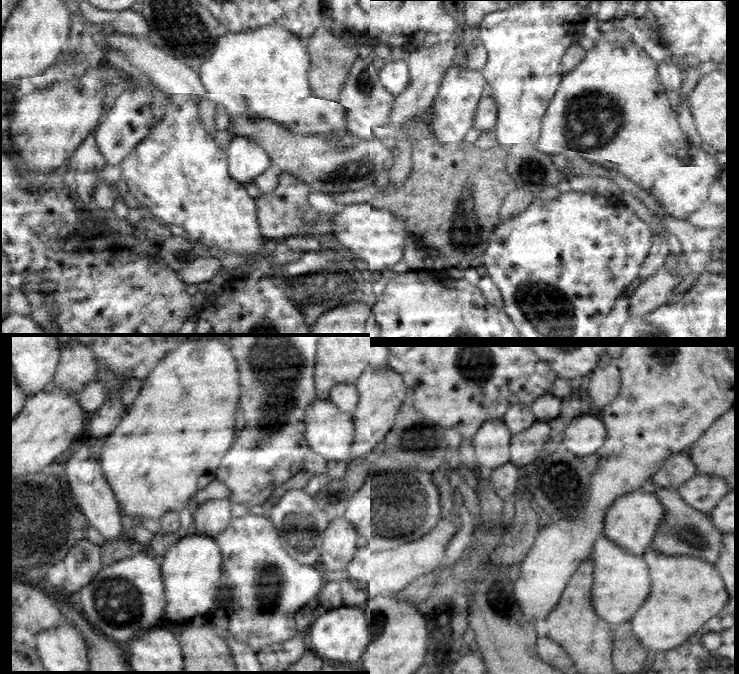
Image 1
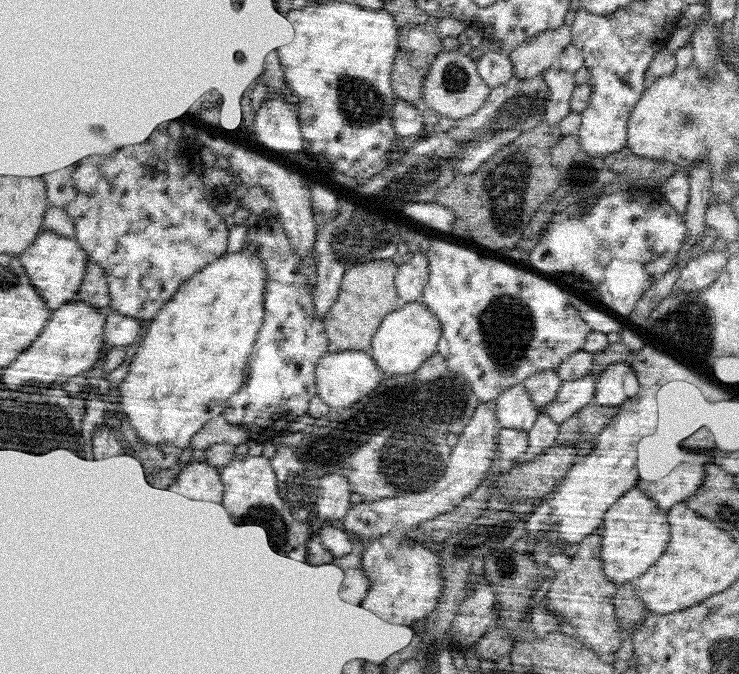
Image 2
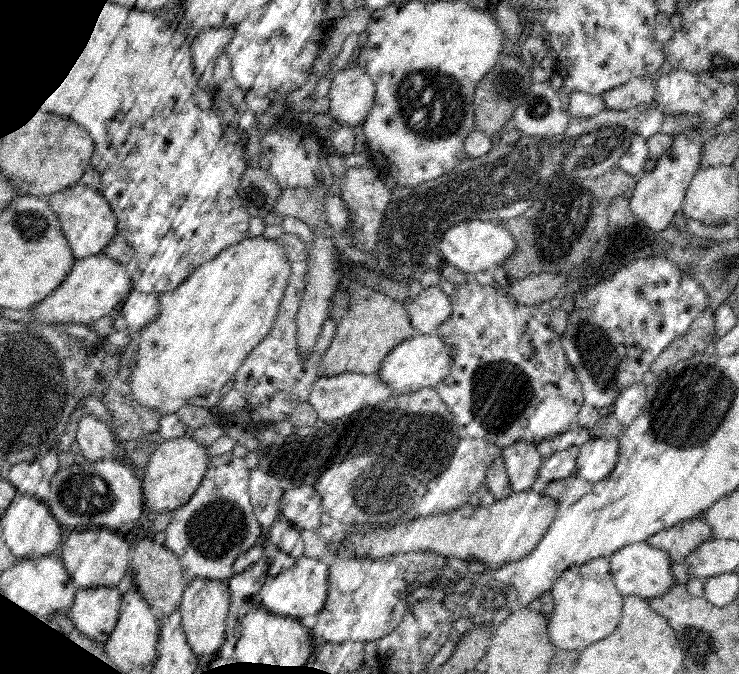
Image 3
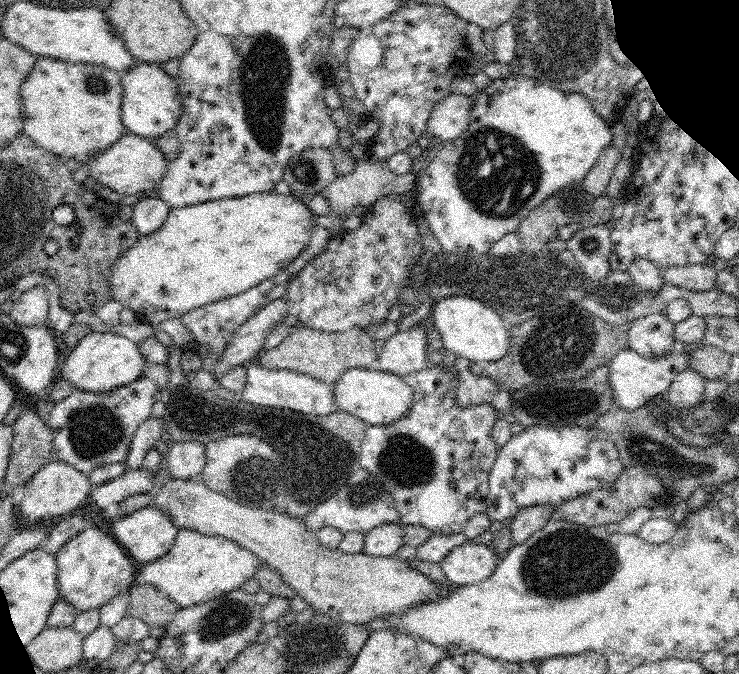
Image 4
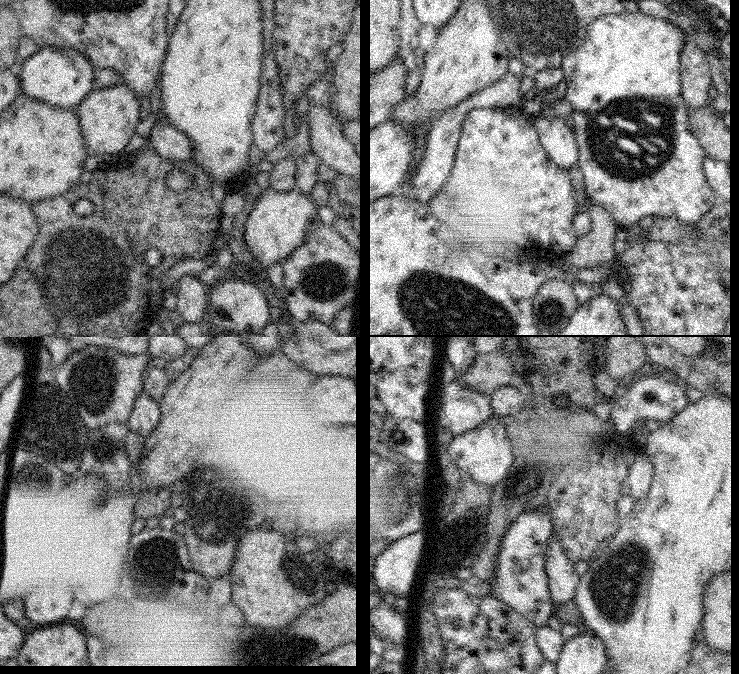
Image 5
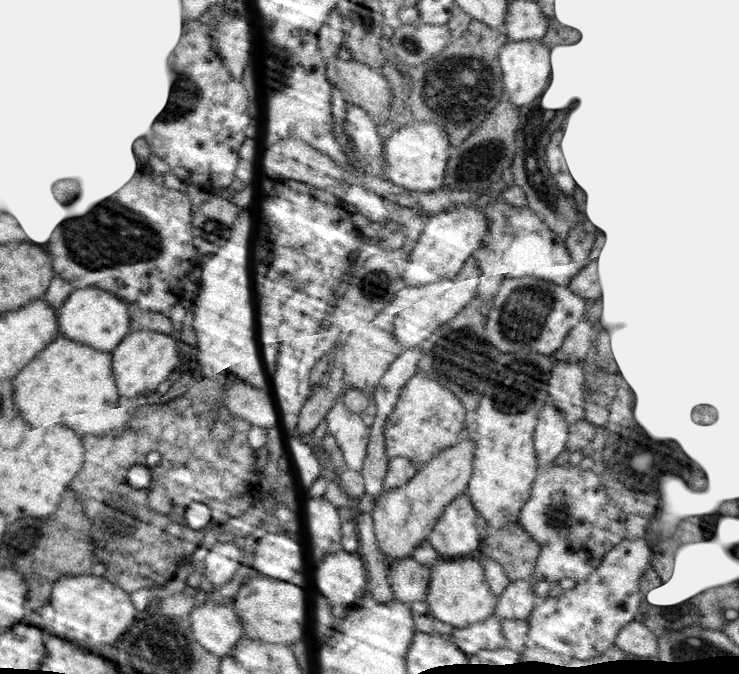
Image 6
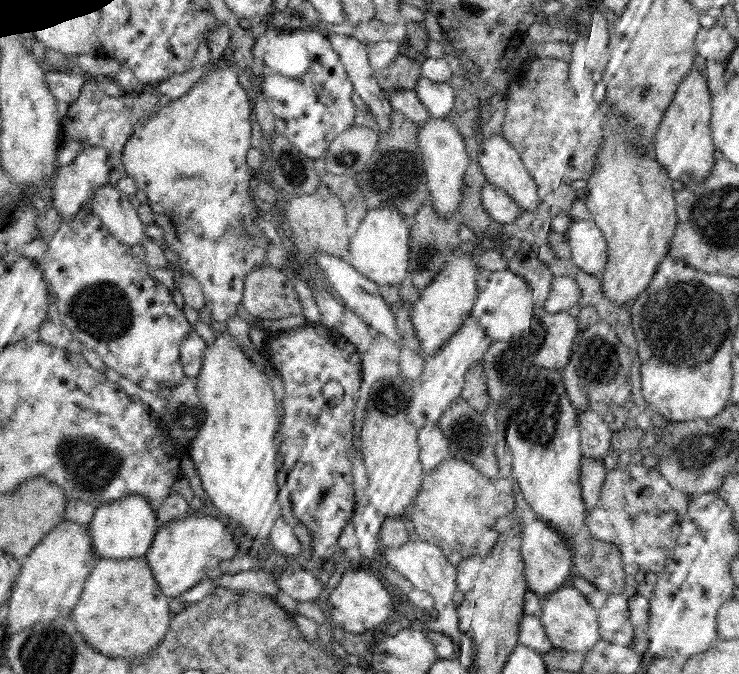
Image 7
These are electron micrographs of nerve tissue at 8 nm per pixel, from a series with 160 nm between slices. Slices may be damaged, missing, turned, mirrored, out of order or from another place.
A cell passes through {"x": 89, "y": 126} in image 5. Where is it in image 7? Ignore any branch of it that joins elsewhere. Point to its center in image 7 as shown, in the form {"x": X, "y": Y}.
{"x": 185, "y": 550}

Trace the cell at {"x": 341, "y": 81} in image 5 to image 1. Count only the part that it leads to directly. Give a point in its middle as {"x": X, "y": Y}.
{"x": 348, "y": 344}

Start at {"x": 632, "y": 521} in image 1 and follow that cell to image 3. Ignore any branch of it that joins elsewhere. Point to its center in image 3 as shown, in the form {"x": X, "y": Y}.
{"x": 643, "y": 571}

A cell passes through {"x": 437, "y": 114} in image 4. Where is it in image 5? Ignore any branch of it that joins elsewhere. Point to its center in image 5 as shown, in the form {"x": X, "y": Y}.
{"x": 558, "y": 141}

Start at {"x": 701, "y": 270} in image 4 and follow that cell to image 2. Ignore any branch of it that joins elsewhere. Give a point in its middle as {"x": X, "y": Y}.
{"x": 542, "y": 51}

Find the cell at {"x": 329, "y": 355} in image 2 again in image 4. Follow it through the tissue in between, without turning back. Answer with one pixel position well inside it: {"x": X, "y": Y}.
{"x": 297, "y": 393}

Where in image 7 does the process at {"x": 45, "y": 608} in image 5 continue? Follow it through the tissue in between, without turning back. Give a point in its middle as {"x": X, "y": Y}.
{"x": 547, "y": 557}

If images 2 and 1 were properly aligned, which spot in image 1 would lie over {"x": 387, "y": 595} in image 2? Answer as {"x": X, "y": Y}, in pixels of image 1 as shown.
{"x": 388, "y": 647}

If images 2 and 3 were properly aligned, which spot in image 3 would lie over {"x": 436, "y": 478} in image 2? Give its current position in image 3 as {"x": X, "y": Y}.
{"x": 402, "y": 509}

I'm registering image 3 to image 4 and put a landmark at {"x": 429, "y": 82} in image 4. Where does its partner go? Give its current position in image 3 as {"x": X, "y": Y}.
{"x": 327, "y": 58}

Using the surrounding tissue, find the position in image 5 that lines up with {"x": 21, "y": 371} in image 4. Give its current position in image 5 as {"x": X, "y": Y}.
{"x": 236, "y": 320}

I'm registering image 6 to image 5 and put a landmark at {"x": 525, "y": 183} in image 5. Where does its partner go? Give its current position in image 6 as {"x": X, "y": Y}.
{"x": 190, "y": 104}

